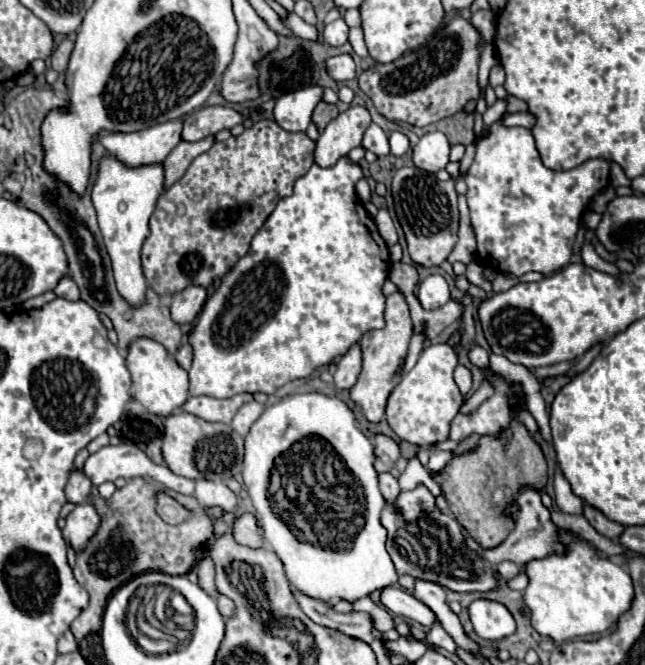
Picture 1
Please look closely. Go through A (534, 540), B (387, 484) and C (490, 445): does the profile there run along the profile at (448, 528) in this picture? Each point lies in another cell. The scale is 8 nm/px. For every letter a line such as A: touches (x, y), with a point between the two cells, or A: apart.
A: touches (486, 559)
B: touches (393, 498)
C: touches (457, 520)

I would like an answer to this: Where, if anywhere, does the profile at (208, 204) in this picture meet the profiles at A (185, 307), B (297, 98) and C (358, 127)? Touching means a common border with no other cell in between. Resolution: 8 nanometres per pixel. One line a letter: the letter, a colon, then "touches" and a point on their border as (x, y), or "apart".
A: touches (187, 287)
B: touches (287, 129)
C: touches (314, 151)

